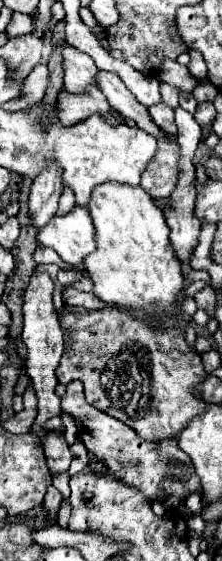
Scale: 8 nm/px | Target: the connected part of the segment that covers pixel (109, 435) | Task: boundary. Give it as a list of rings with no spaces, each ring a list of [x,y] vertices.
[[[73,381],[67,385],[67,393],[61,397],[61,409],[69,415],[73,415],[77,423],[77,437],[85,443],[87,451],[105,461],[107,469],[123,479],[129,485],[139,487],[151,501],[159,497],[167,497],[165,507],[177,507],[175,501],[181,501],[181,497],[187,497],[191,491],[199,491],[199,477],[193,469],[193,463],[189,457],[177,447],[177,439],[159,441],[159,443],[147,443],[133,429],[129,429],[125,423],[117,421],[115,417],[109,417],[107,413],[101,413],[99,409],[91,407],[85,401],[83,385],[81,381]]]

